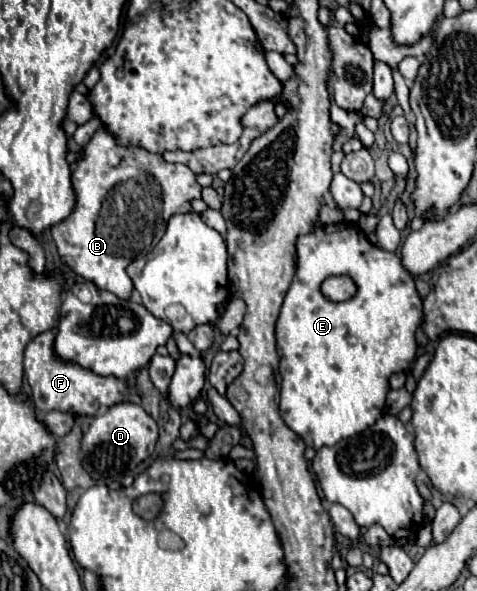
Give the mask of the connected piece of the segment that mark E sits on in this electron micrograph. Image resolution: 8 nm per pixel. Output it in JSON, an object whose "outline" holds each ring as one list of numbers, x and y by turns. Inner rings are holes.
{"outline":[[343,222,341,224,319,226,313,232,305,234,305,236,299,236,297,238,297,270,295,270,293,282,287,290,287,296,283,300,281,314,279,314,279,320,277,320,277,350,279,350,279,356,281,356,279,372,285,378,281,382,281,416,283,416,285,424,289,424,289,428,293,428,293,432,297,432,305,440,305,444,315,448,315,450,319,450,323,446,333,446,343,438,349,438,357,432,363,432,363,430,371,428,377,422,377,418,383,416,383,412,385,412,385,398,387,398,387,392,389,392,389,376,395,374,395,372,407,370,409,364,415,358,415,350,417,350,415,332,417,332,419,322,421,322,421,296,415,288,413,276,403,268,401,258,395,252,387,252,387,250,371,244,355,226,349,226,349,224,343,224],[341,274,347,274,347,276,355,278,355,282,359,282,359,292,351,300,331,302,321,294,321,284,323,284,325,278,341,276]]}

